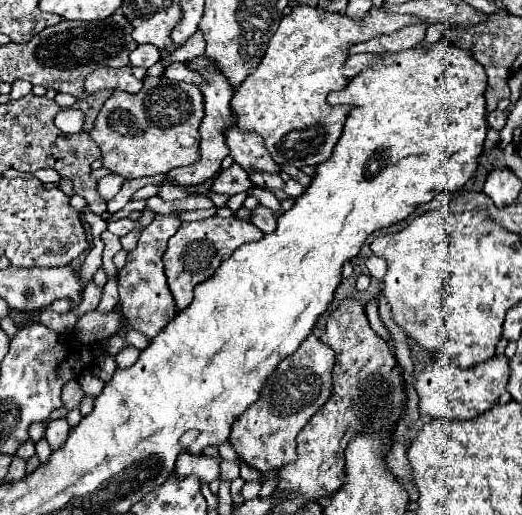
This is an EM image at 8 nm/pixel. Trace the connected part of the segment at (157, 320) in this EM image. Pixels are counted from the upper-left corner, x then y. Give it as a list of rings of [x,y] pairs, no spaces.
[[[177,212],[157,216],[139,236],[139,244],[133,252],[127,254],[127,264],[119,272],[119,298],[121,298],[121,314],[127,318],[129,326],[137,332],[155,338],[177,314],[177,306],[173,294],[167,286],[165,270],[163,270],[163,252],[167,250],[167,240],[179,230],[181,222]]]

